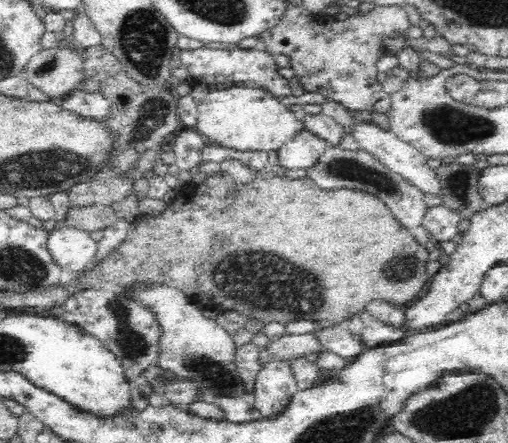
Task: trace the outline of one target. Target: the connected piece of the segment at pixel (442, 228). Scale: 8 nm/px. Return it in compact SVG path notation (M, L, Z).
M446 206L429 208L422 218L421 226L434 241L452 240L458 234L458 226L462 221L460 215Z

